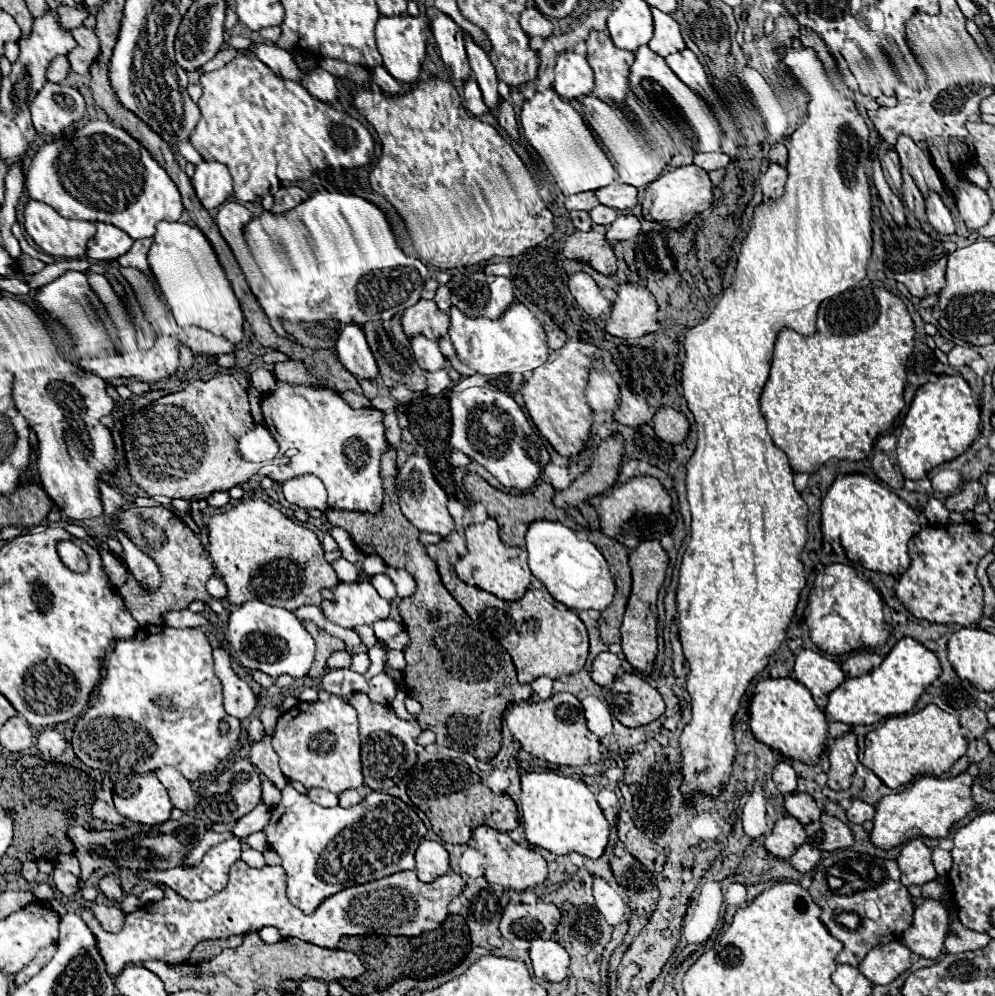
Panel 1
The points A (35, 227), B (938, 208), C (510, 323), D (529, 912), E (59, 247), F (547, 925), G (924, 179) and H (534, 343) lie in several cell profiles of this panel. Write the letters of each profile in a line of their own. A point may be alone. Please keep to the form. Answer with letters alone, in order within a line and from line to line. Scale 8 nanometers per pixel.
A E
B
C H
D F
G

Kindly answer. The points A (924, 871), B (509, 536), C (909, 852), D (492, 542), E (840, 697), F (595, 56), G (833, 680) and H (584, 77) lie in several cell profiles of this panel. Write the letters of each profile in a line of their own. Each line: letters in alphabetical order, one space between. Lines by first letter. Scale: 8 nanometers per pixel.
A C
B
D
E
F
G
H

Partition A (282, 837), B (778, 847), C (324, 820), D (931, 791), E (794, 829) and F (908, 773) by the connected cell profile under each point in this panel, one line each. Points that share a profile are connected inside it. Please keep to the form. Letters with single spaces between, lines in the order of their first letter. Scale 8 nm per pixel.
A C
B E
D
F

